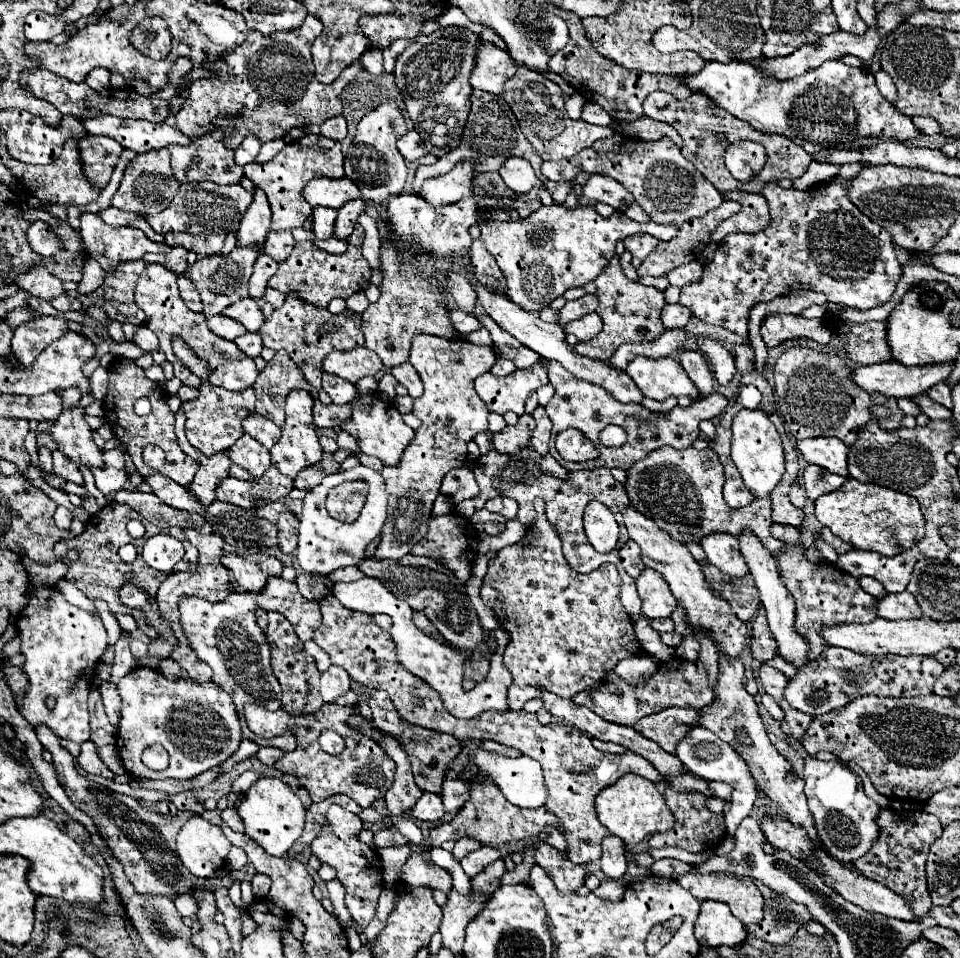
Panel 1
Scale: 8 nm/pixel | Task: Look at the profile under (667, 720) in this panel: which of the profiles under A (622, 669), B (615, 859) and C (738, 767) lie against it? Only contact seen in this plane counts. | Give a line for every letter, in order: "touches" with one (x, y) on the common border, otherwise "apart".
A: apart
B: apart
C: touches (684, 737)

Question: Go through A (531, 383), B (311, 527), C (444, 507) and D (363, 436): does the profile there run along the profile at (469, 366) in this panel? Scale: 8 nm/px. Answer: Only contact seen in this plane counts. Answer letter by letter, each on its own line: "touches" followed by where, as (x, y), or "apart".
A: touches (477, 392)
B: touches (386, 501)
C: touches (433, 504)
D: touches (402, 453)

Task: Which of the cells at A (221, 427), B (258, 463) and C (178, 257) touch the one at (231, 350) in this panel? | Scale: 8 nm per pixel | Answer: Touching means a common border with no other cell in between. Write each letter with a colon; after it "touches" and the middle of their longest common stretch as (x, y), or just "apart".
A: touches (225, 387)
B: apart
C: touches (163, 264)

